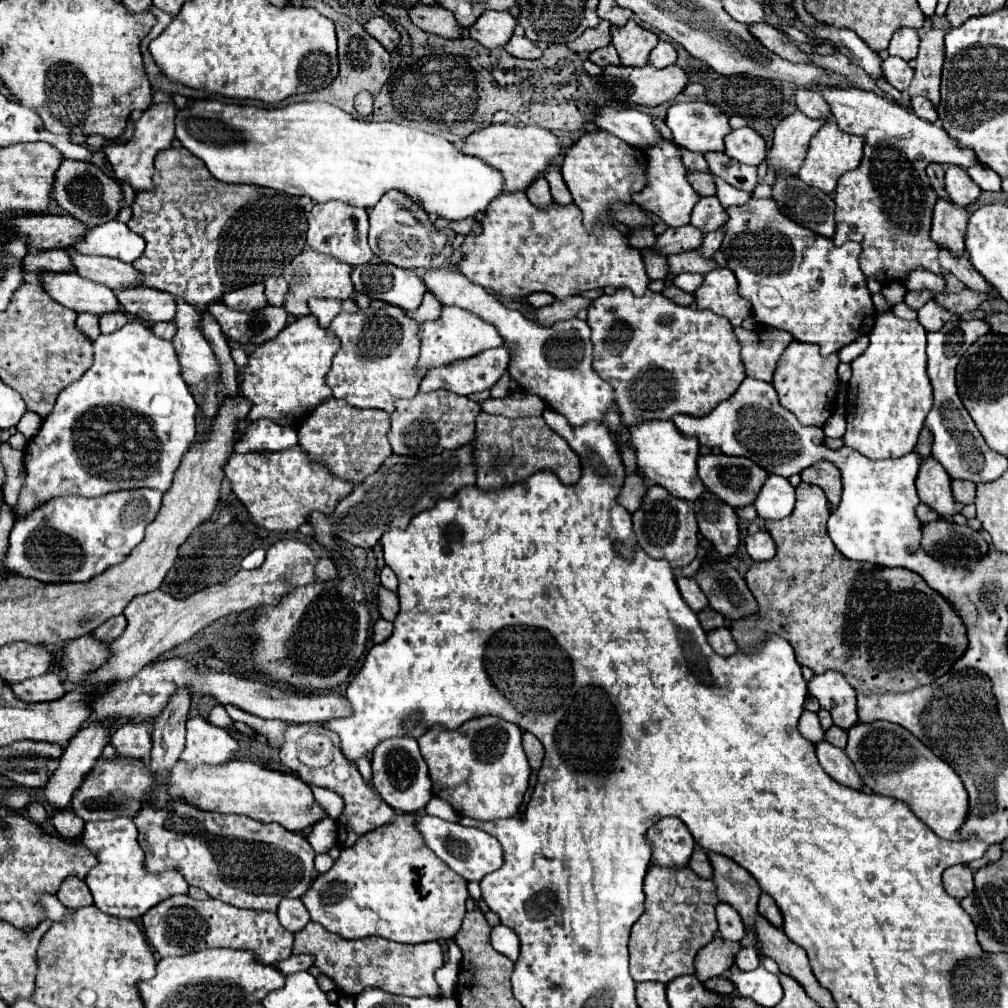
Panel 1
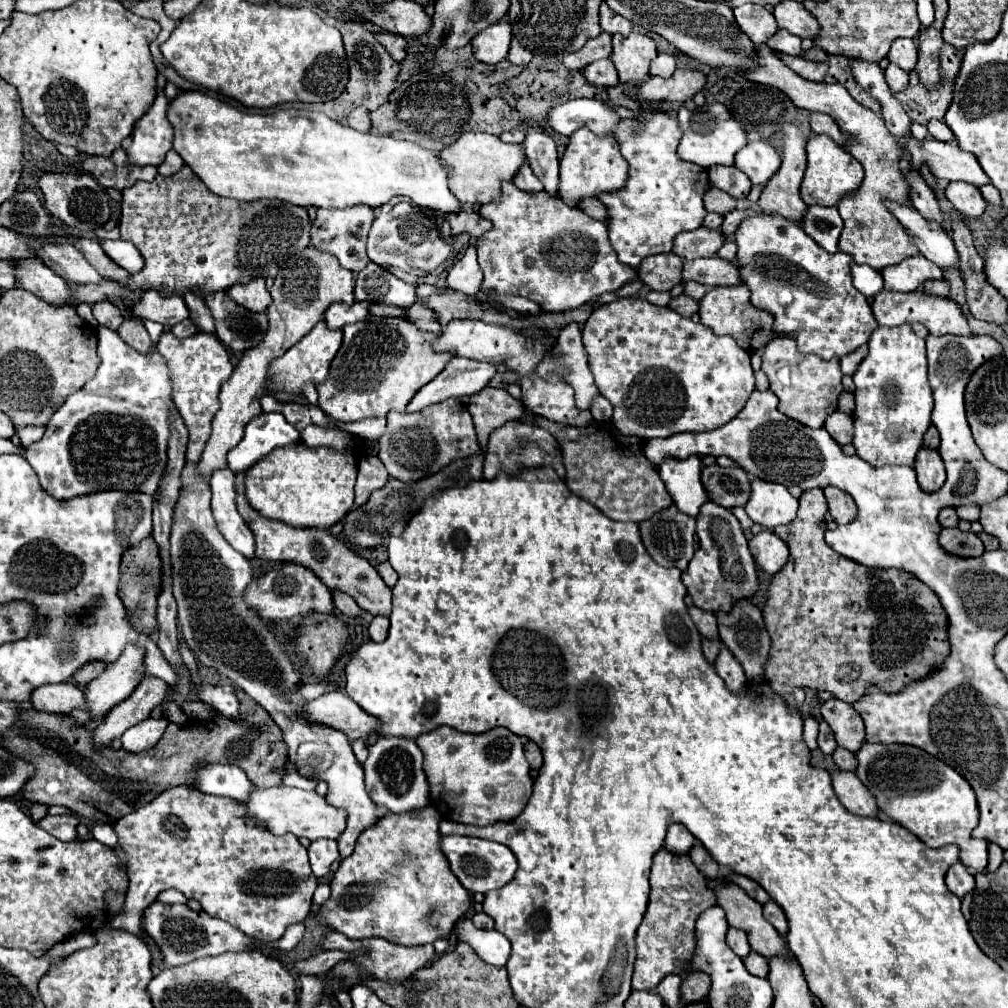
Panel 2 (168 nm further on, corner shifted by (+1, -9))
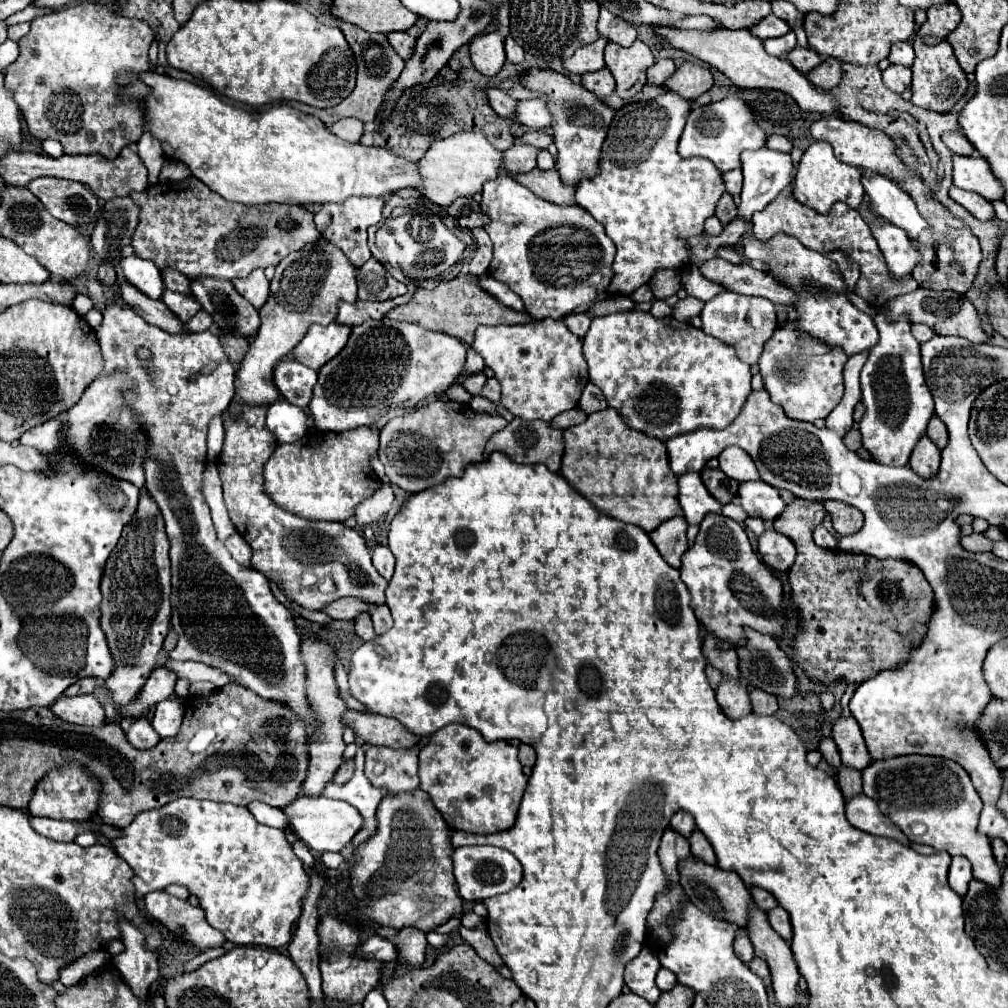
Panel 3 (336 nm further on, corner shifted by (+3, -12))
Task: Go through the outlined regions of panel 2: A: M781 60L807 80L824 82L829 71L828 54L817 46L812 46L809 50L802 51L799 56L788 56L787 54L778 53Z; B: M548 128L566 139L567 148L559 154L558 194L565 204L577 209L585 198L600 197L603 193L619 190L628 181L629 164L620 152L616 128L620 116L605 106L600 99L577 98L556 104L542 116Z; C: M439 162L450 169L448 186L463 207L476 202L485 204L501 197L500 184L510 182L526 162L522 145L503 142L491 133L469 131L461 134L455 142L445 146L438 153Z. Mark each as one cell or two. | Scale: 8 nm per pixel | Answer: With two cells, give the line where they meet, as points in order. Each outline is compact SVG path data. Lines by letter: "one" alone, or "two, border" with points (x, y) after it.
A: two, border (799, 55), (813, 61), (827, 61)
B: two, border (614, 136), (598, 136), (582, 125), (575, 129), (566, 139)
C: one

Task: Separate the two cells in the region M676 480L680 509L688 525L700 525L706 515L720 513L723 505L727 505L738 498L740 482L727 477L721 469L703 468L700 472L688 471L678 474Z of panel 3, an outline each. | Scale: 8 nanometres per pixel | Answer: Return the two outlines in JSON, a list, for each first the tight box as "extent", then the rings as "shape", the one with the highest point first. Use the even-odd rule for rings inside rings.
[{"extent":[700,468,740,506],"shape":[[[703,468],[700,471],[700,476],[707,491],[722,506],[737,500],[740,482],[727,477],[721,469]]]},{"extent":[676,471,722,525],"shape":[[[688,471],[676,476],[678,500],[688,525],[700,525],[709,513],[720,513],[722,505],[707,491],[700,472]]]}]

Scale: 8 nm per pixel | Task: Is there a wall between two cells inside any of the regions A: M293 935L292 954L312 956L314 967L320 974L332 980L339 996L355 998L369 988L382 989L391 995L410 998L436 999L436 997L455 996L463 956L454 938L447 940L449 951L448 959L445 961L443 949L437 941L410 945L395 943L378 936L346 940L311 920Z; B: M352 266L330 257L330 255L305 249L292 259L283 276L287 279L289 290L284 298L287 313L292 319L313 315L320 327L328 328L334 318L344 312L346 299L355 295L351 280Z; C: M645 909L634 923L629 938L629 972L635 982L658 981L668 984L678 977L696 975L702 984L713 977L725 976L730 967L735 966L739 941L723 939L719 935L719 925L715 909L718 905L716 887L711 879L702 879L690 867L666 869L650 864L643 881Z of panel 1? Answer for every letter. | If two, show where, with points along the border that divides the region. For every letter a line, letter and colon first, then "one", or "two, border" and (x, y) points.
A: two, border (445, 961), (433, 976), (443, 996)
B: two, border (344, 300), (339, 298), (311, 297), (306, 304), (309, 314)
C: two, border (718, 935), (715, 935), (704, 944), (695, 954), (693, 963), (695, 974)

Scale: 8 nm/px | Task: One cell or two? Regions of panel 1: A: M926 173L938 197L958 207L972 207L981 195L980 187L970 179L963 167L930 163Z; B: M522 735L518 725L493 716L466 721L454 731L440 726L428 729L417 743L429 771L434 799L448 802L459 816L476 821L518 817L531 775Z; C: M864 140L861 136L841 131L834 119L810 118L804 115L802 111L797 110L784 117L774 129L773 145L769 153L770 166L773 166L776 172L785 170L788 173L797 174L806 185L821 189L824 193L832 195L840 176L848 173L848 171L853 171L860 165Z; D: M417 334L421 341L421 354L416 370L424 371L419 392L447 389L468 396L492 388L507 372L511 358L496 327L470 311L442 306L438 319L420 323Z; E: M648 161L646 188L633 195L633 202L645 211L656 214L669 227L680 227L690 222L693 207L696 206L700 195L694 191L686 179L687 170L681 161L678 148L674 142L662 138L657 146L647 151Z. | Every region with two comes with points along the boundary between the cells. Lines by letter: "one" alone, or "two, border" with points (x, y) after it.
A: two, border (946, 165), (943, 174), (943, 187), (949, 199)
B: one
C: two, border (827, 120), (810, 139), (797, 173)
D: two, border (502, 346), (495, 345), (468, 358), (459, 359), (424, 373)
E: one

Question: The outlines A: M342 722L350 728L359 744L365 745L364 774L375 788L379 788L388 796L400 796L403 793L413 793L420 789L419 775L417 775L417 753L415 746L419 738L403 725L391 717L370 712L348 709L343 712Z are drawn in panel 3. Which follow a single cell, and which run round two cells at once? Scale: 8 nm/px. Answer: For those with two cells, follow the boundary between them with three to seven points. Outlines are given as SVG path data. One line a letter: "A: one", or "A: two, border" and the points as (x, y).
A: two, border (366, 747), (368, 745), (383, 745), (395, 748), (412, 747)

